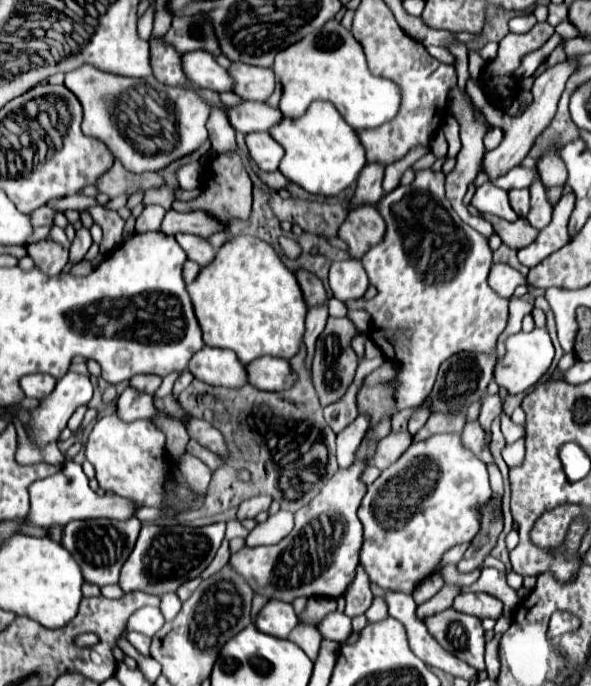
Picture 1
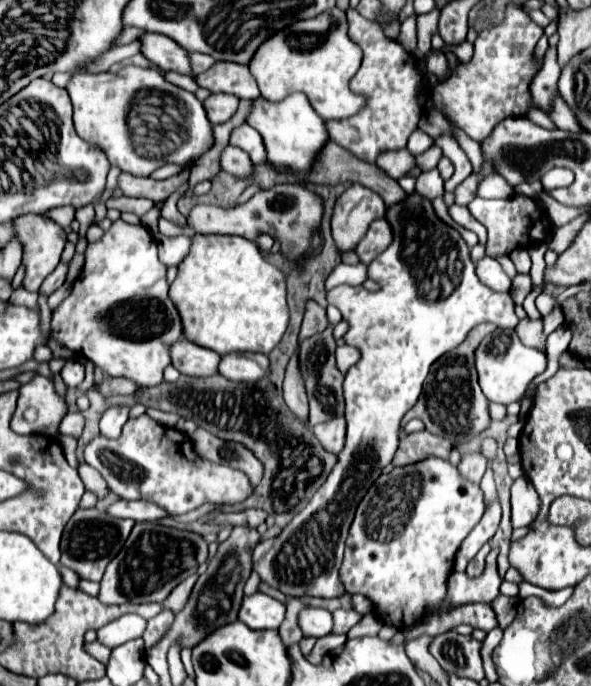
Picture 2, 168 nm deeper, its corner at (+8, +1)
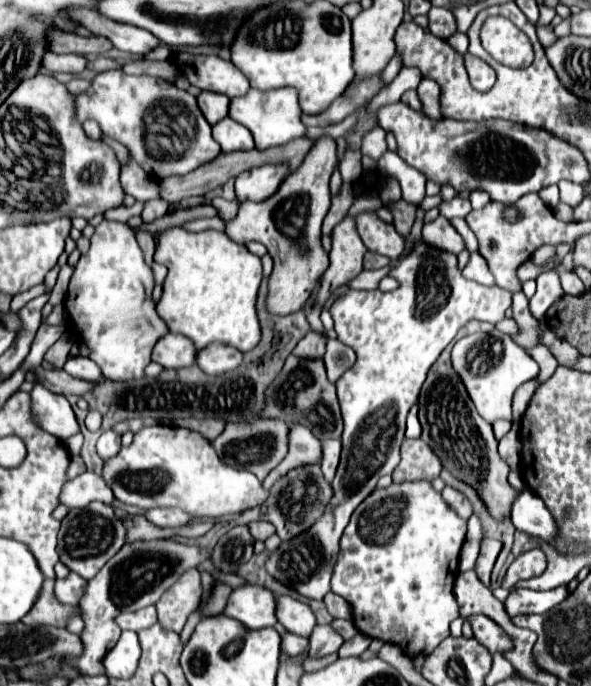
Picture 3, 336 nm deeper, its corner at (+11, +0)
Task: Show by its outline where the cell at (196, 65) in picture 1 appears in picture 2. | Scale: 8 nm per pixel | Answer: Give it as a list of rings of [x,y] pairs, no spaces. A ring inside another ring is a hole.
[[[143,32],[139,42],[141,42],[141,54],[149,62],[153,62],[159,70],[163,70],[163,72],[173,70],[173,72],[179,72],[179,74],[193,76],[187,50],[179,48],[179,44],[175,44],[167,36]]]

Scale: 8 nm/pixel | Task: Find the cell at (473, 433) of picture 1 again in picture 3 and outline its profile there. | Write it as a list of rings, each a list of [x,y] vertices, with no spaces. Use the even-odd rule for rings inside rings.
[[[446,485],[446,487],[442,489],[442,495],[444,495],[444,499],[458,511],[460,517],[468,519],[468,517],[472,515],[472,503],[470,503],[460,491],[456,491],[456,489],[452,489],[452,487]]]

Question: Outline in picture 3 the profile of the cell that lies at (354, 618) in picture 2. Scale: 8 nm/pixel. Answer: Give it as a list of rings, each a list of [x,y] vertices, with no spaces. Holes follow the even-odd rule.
[[[318,625],[310,635],[310,655],[322,657],[334,653],[340,649],[342,643],[344,643],[342,635],[338,635],[338,631],[334,631],[332,625]]]

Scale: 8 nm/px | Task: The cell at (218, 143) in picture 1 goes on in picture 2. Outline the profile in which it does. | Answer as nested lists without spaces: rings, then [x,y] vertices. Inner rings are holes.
[[[227,146],[221,154],[221,168],[225,172],[229,172],[235,178],[243,178],[243,180],[251,180],[255,174],[255,164],[251,162],[251,158],[235,148],[235,146]]]

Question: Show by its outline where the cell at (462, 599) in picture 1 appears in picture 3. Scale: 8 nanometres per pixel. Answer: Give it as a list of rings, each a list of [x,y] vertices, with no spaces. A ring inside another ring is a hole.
[[[472,615],[472,617],[466,617],[466,621],[472,625],[474,637],[476,637],[490,653],[504,651],[504,649],[512,649],[510,637],[508,637],[492,619],[488,619],[488,617],[484,617],[484,615]]]

